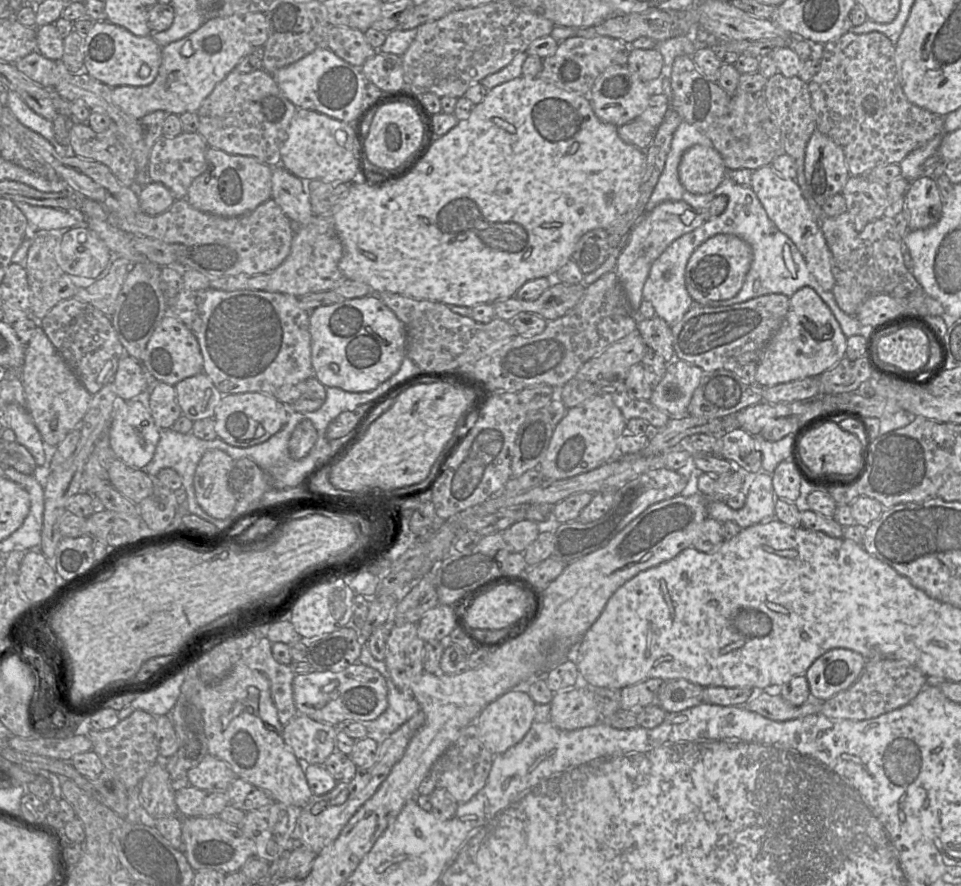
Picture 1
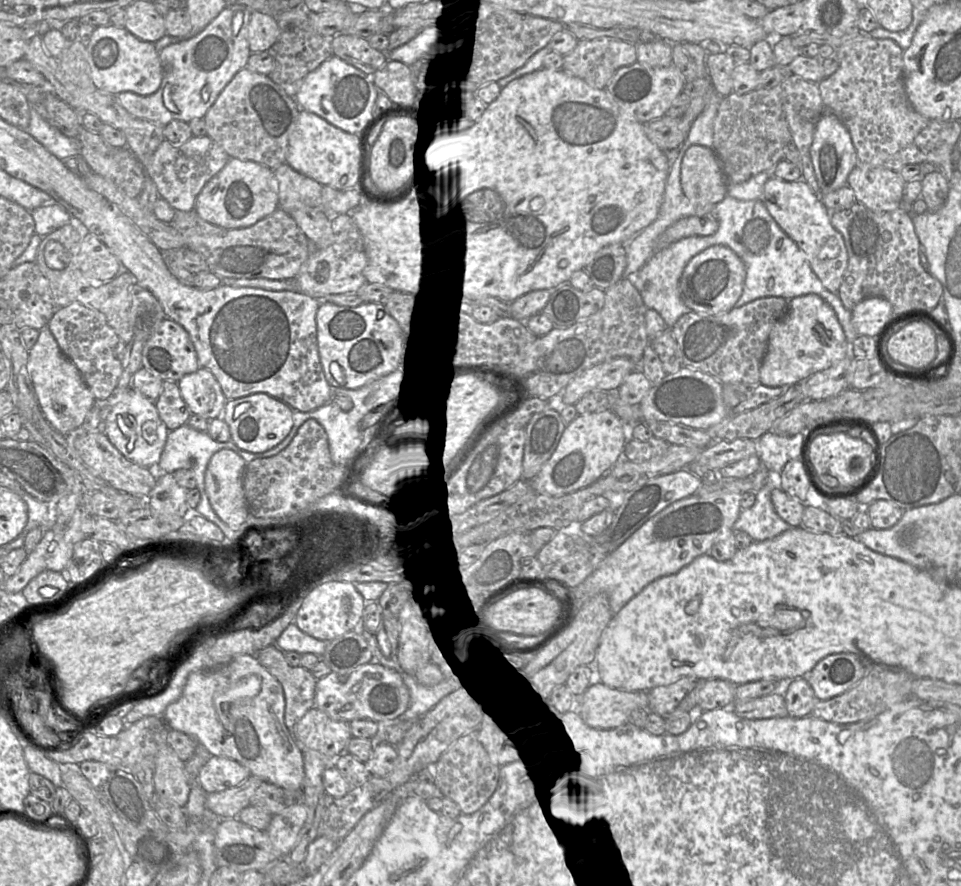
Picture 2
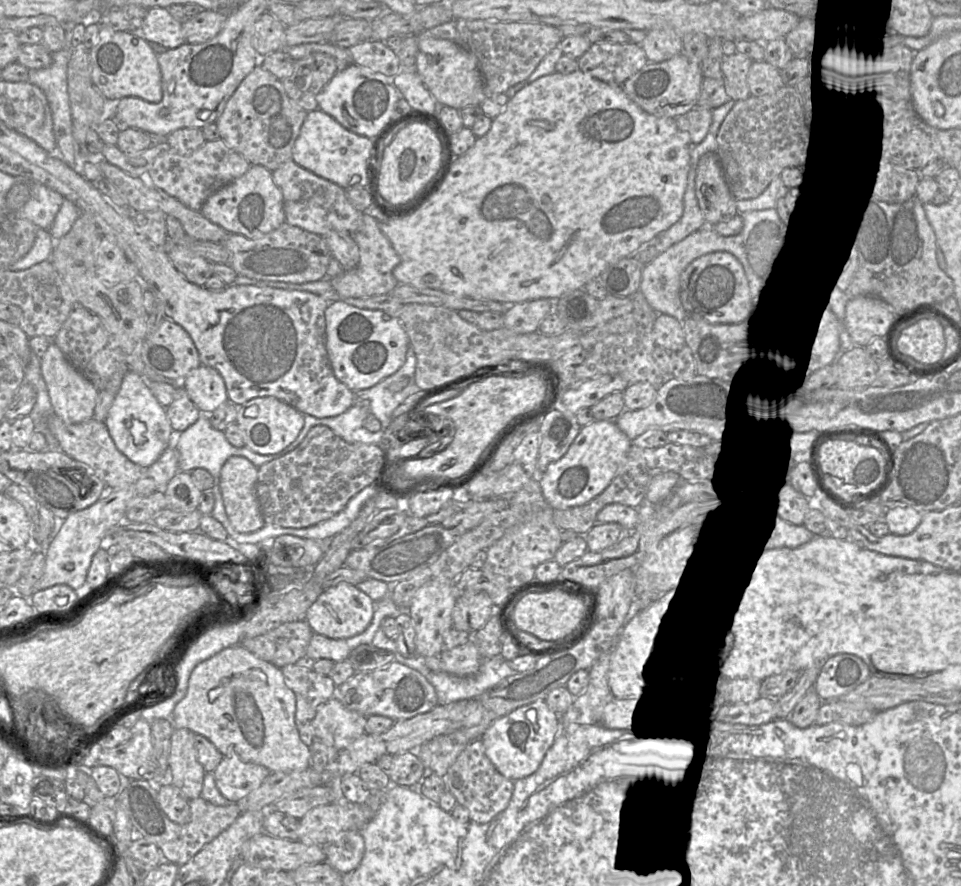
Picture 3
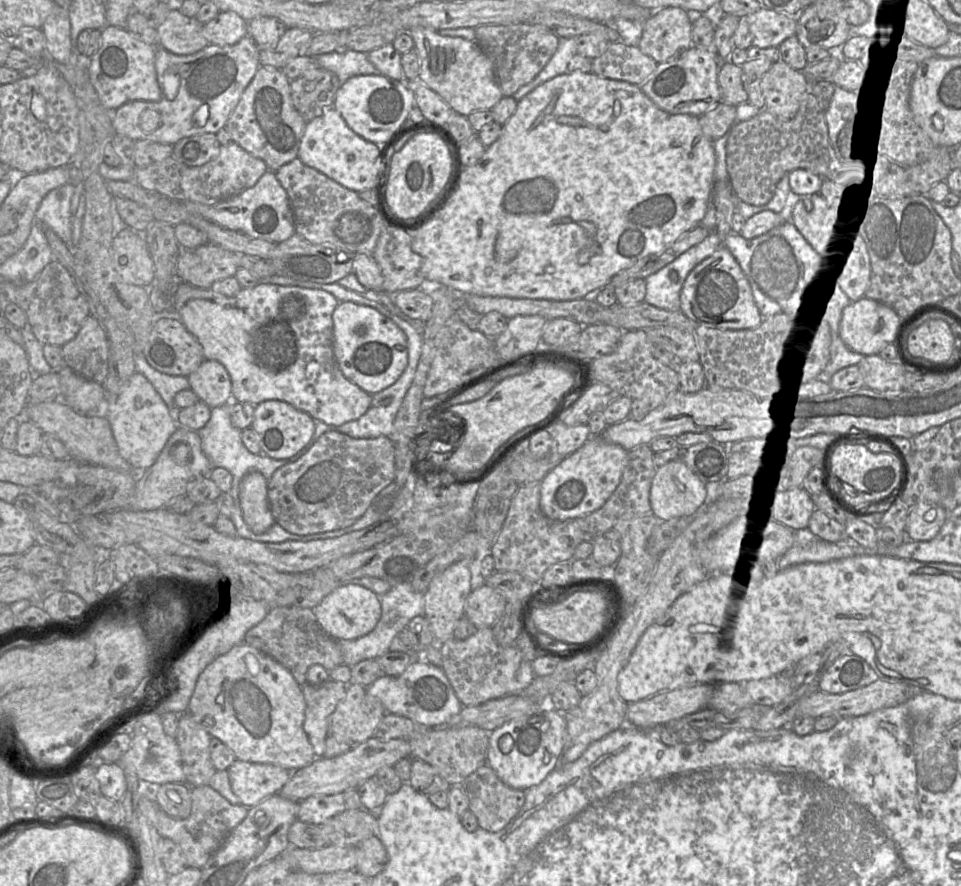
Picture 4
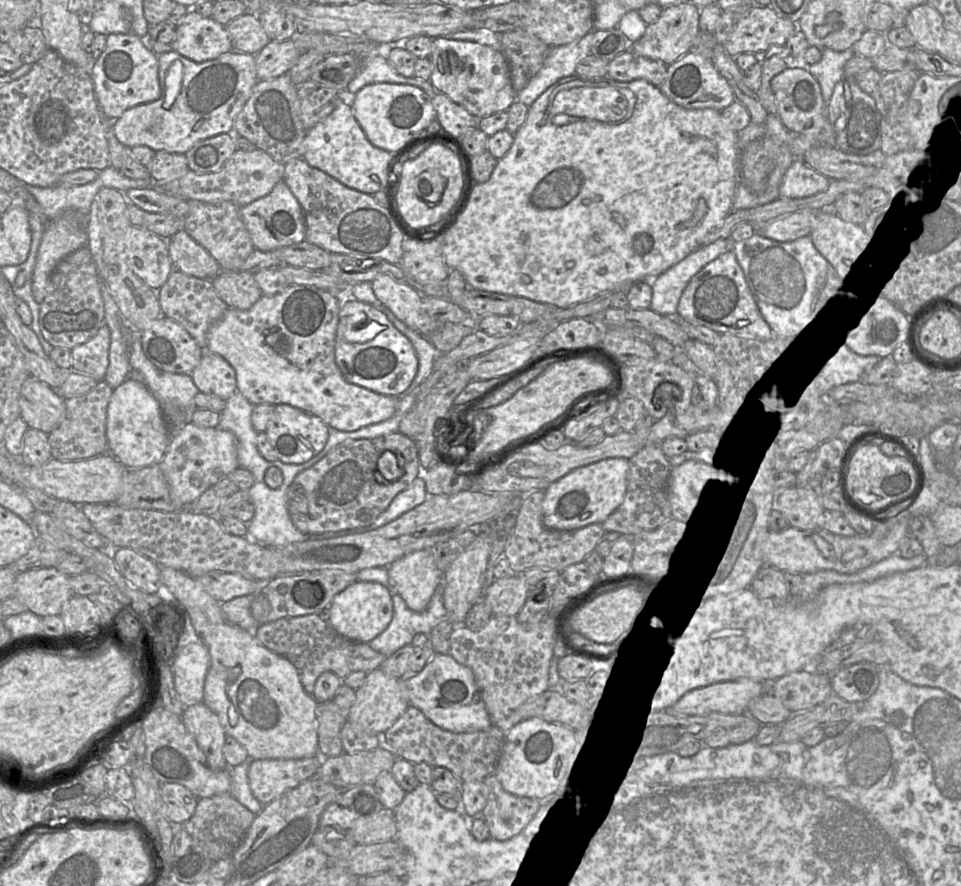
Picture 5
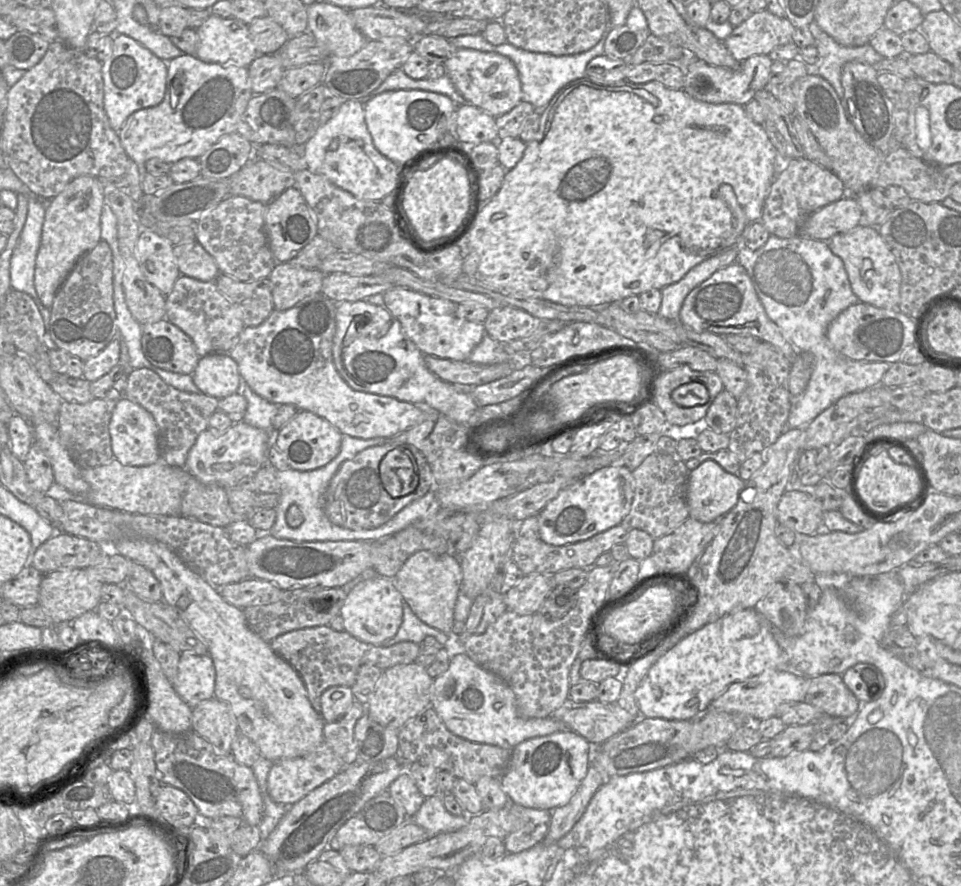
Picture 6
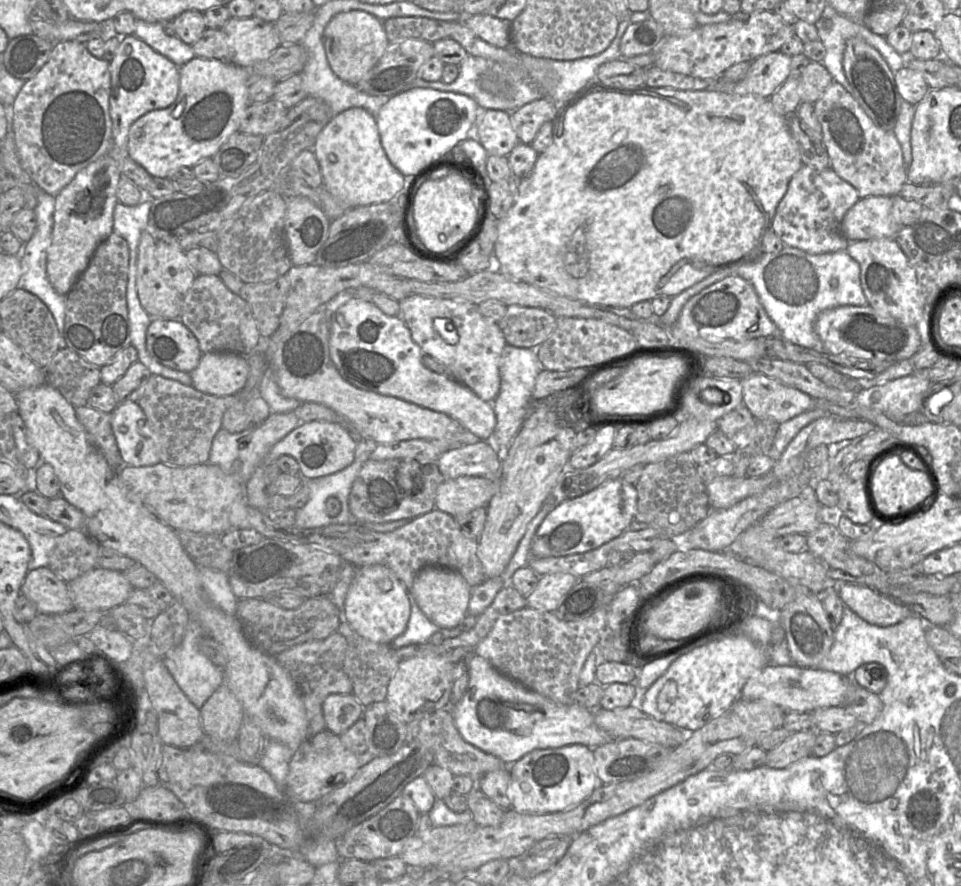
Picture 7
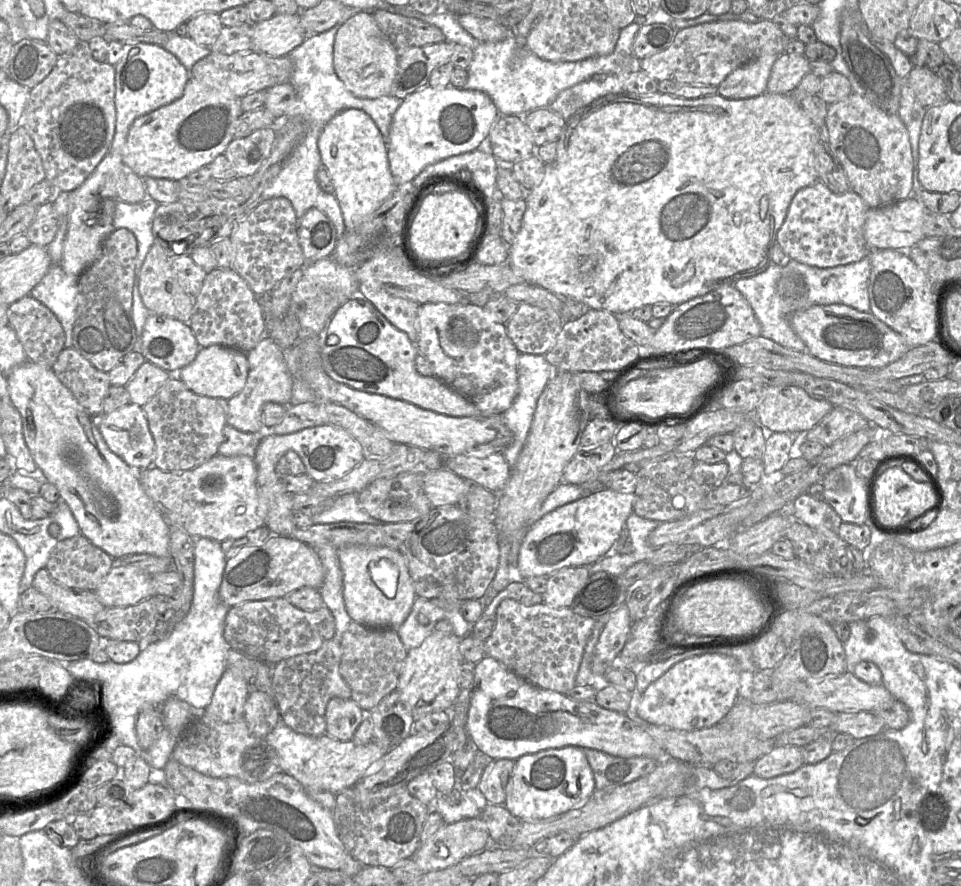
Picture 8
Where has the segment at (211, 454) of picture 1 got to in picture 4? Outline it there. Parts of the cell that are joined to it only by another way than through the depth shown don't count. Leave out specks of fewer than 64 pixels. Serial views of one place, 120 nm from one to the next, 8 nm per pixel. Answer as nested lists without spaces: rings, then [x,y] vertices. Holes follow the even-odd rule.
[[[252,471],[244,476],[239,500],[243,520],[254,533],[264,533],[275,523],[268,500],[267,479],[260,472]]]

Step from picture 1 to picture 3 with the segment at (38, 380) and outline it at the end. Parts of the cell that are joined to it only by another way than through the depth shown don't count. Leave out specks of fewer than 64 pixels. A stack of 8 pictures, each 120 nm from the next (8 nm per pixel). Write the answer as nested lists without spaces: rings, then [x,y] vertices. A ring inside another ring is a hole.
[[[54,341],[40,358],[40,362],[42,376],[48,389],[53,413],[70,424],[78,424],[93,419],[99,391],[71,364]]]

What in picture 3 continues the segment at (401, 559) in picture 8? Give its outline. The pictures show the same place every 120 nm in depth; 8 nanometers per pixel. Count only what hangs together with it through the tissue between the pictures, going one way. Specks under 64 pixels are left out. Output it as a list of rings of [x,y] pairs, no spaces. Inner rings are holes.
[[[341,582],[327,588],[308,608],[305,620],[313,633],[327,638],[347,639],[362,633],[371,623],[375,611],[375,602],[356,585]]]

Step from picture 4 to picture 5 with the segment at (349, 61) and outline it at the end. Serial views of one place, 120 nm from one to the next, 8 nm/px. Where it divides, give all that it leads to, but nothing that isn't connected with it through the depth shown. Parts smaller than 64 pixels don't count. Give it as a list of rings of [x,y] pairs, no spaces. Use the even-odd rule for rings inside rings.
[[[378,45],[376,49],[372,49],[367,53],[360,53],[363,57],[363,69],[350,81],[347,90],[351,94],[355,95],[361,88],[366,85],[374,83],[391,83],[391,84],[408,84],[422,89],[429,96],[432,96],[435,92],[434,87],[429,80],[423,80],[417,77],[404,77],[400,75],[388,62],[387,56],[390,50],[389,45]]]

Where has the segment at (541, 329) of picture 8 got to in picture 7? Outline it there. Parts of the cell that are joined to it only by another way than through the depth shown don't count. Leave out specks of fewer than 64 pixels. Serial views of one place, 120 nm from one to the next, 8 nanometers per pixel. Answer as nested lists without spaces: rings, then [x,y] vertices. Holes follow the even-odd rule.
[[[509,305],[498,325],[507,344],[536,349],[555,330],[557,317],[543,308]]]

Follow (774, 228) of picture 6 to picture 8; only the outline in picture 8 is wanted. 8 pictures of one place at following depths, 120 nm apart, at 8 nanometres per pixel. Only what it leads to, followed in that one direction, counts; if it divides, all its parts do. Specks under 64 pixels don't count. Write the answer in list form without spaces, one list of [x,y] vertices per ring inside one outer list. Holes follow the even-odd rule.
[[[818,180],[793,196],[777,242],[791,259],[810,266],[830,268],[861,261],[872,251],[864,237],[868,209],[854,191],[835,194]]]

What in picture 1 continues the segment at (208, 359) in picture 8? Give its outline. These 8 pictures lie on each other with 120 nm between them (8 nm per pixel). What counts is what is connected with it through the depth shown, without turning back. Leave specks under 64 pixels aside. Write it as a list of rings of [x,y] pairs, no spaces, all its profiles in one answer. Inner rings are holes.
[[[203,372],[180,381],[174,387],[182,416],[193,422],[213,418],[223,397]]]

